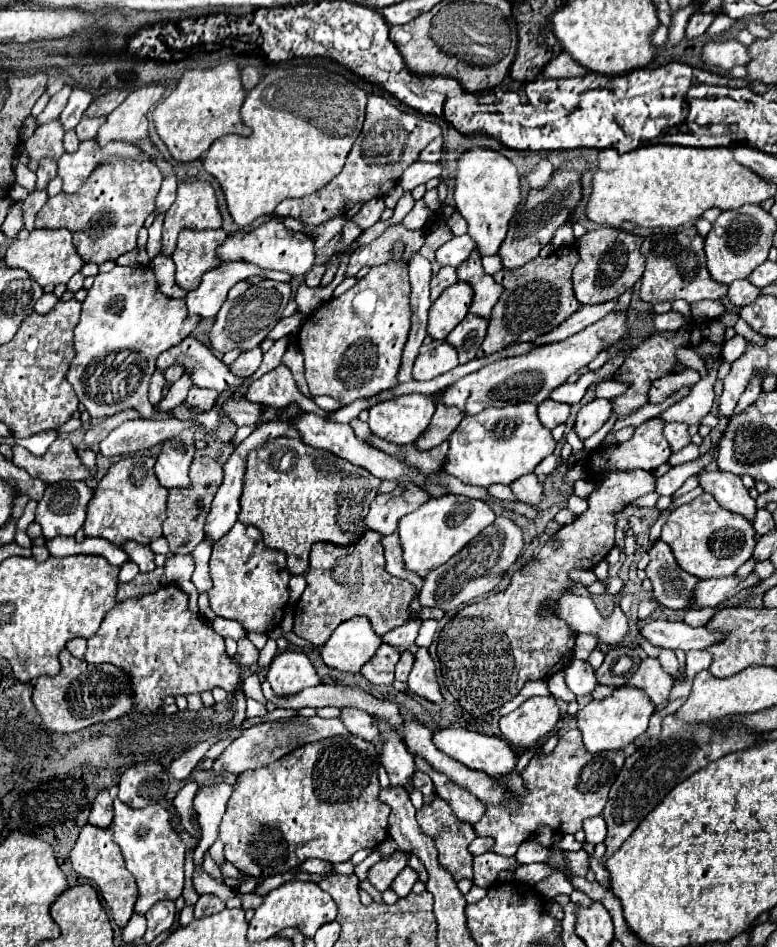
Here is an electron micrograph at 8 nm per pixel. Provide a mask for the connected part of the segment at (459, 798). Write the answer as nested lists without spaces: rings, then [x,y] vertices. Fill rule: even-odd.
[[[436,772],[436,792],[450,802],[456,818],[476,824],[478,820],[482,820],[484,812],[486,812],[486,804],[480,802],[476,796],[472,796],[468,790],[456,786],[448,776]]]

